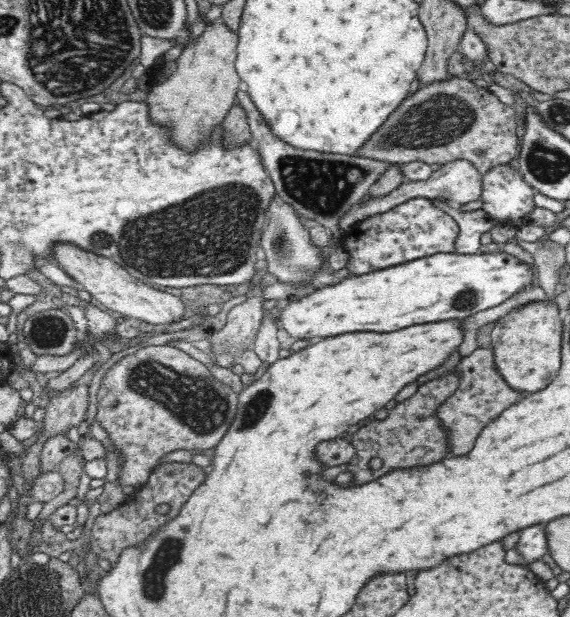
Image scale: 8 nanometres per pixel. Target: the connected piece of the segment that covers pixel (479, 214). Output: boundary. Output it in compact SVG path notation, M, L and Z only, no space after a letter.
M433 200L433 203L450 215L459 226L458 234L454 240L454 252L479 253L482 246L479 242L481 234L487 232L493 225L497 225L497 220L489 218L489 215L481 208L473 212L462 212L454 204L445 204L436 200Z

